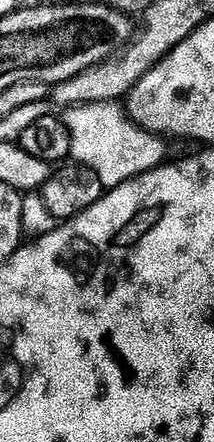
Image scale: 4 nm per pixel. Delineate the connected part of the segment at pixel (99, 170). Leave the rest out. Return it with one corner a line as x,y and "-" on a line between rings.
116,101
75,104
67,108
62,117
70,133
71,158
94,171
107,190
163,166
168,157
167,142
161,136
137,126
129,118
127,110
118,104

